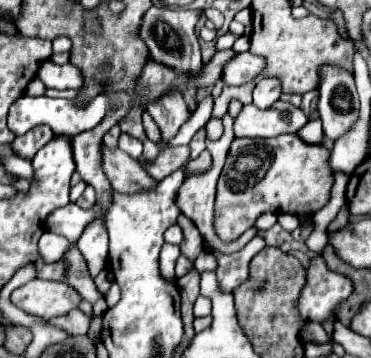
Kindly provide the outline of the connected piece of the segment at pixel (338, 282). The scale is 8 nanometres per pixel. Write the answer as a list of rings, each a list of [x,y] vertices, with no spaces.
[[[313,257],[307,271],[307,283],[299,299],[301,317],[317,323],[327,321],[335,313],[339,303],[349,297],[351,291],[353,285],[347,277],[331,273],[323,257]]]

